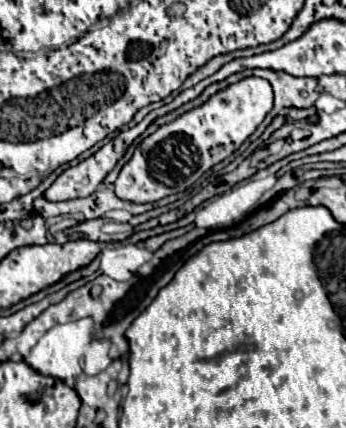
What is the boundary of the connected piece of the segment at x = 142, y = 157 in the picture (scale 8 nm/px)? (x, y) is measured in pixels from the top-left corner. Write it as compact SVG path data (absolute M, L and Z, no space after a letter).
M248 76L216 92L202 106L180 114L168 124L162 124L154 134L146 136L136 146L132 158L122 166L114 182L116 196L144 204L184 192L206 170L228 158L256 130L256 126L272 110L272 102L274 94L270 82Z

